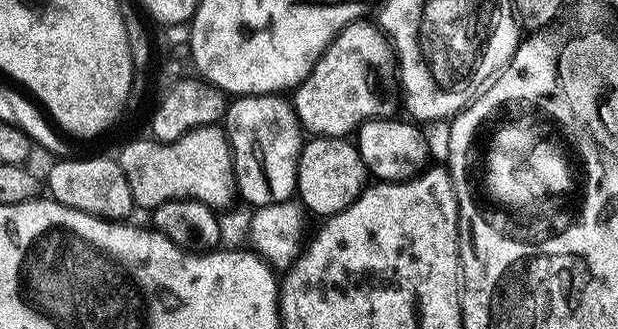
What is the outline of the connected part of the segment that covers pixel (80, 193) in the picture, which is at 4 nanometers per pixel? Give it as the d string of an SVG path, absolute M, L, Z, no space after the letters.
M76 158L71 160L56 160L48 170L48 190L52 201L62 204L71 210L80 210L84 214L92 214L95 218L105 220L124 220L128 213L134 210L130 184L126 184L126 176L122 172L119 161L112 158Z

